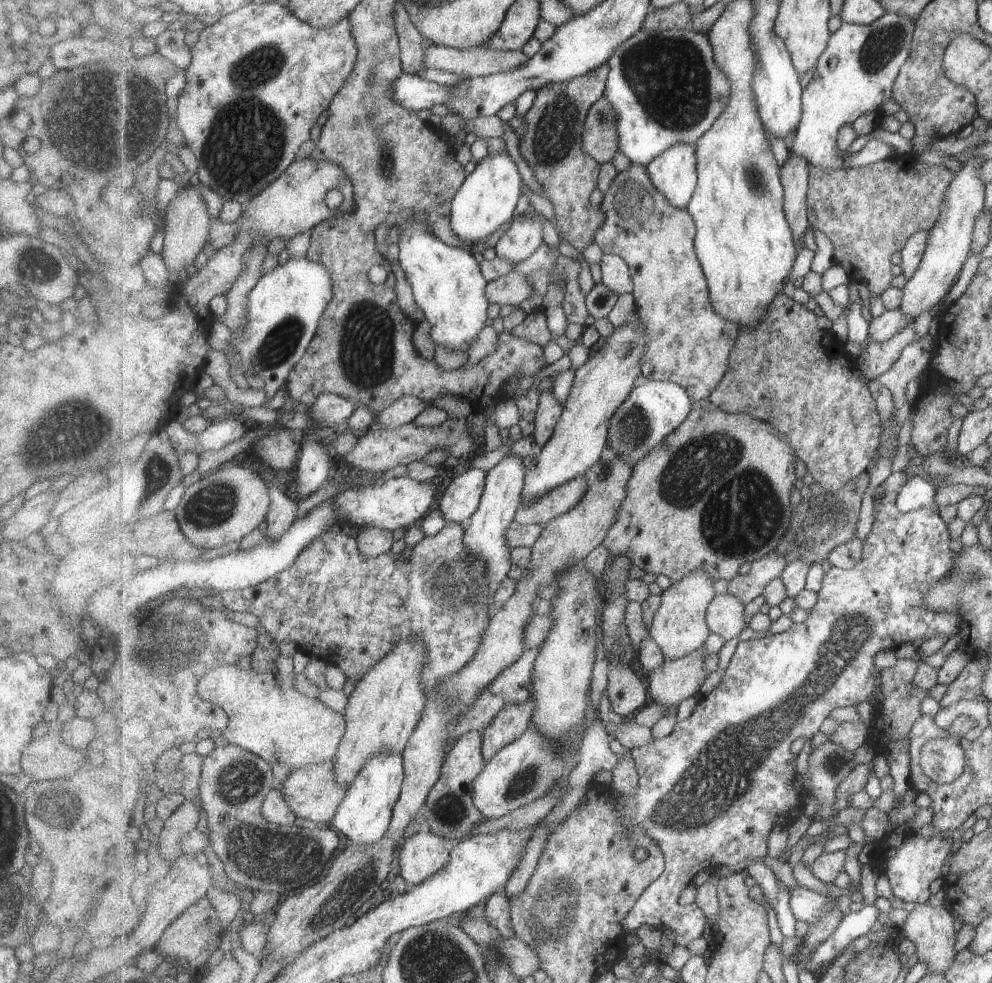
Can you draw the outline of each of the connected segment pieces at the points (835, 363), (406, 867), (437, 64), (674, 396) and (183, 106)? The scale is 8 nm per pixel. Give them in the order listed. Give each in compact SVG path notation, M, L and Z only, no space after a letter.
M783 293L776 296L774 302L769 307L767 316L763 318L763 322L757 328L740 327L734 351L730 356L729 370L727 370L723 382L719 384L719 388L711 394L709 399L715 406L718 406L725 412L735 414L747 413L757 419L773 424L779 434L787 436L787 439L795 450L796 458L804 462L807 471L811 474L814 481L820 484L821 490L836 493L839 490L843 490L851 480L871 469L872 463L875 461L875 456L877 456L877 452L880 452L880 446L882 445L881 434L883 433L884 420L881 418L871 389L861 382L859 379L861 376L857 376L857 370L859 369L858 359L851 356L845 350L845 343L837 339L830 330L819 328L817 326L818 319L817 314L803 305L803 302L799 302L795 298L786 296Z
M419 831L405 840L399 850L401 876L415 887L451 862L452 843L434 831Z
M429 44L425 53L428 68L437 68L467 77L484 77L497 73L513 72L527 64L530 57L523 49L503 52L485 46L471 49Z
M647 381L634 388L611 420L609 445L623 462L635 466L661 444L674 430L681 427L693 412L694 401L686 388L669 381Z
M278 1L248 4L230 15L224 16L219 22L206 26L200 33L200 39L197 44L192 46L193 60L191 61L191 66L185 72L186 85L177 97L177 124L179 124L179 130L184 136L185 145L191 149L198 161L197 174L203 184L213 188L226 201L240 202L244 206L254 196L269 187L301 156L299 148L305 142L311 140L313 126L317 126L317 122L319 122L323 112L328 112L331 102L345 86L347 78L353 74L357 65L358 54L358 44L355 42L354 32L348 18L337 22L331 28L318 29L303 22L303 20L299 20L289 8L280 5Z

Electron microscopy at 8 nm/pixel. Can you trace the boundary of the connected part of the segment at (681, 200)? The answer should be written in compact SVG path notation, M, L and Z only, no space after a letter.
M675 144L646 166L653 184L677 208L687 208L698 187L696 144Z

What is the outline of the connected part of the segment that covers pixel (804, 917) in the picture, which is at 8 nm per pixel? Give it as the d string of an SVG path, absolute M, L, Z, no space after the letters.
M798 884L790 894L790 908L799 921L817 924L817 920L821 920L825 914L831 912L829 897L820 892L813 892L813 890Z

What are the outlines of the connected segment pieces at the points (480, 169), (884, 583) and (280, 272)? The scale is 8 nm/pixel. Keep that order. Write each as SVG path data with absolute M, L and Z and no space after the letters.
M503 150L493 156L486 156L479 161L466 182L460 188L452 202L451 226L453 232L465 242L487 240L493 232L499 230L501 224L513 221L517 200L523 194L524 180L519 166L509 150Z
M902 470L891 473L891 476L881 484L881 488L877 492L877 496L875 496L875 524L873 524L873 532L863 542L863 560L853 569L834 567L826 572L823 588L818 592L819 600L810 611L810 617L805 622L793 623L789 630L781 634L775 634L775 636L765 636L763 640L740 641L719 685L696 704L694 711L689 716L678 722L676 729L669 736L665 738L654 738L653 736L652 742L647 746L632 749L633 762L637 765L640 774L639 788L637 788L637 794L633 794L633 796L625 796L625 794L617 792L619 810L623 814L621 820L623 820L625 828L627 828L627 832L633 832L637 828L645 828L645 832L660 844L663 854L666 856L666 871L643 892L639 897L638 903L635 904L629 916L625 918L623 926L625 926L627 932L636 932L636 930L645 925L657 929L669 928L675 934L675 944L683 945L684 947L689 946L693 940L703 937L703 932L707 928L705 912L697 906L696 902L687 906L681 904L679 898L681 898L683 890L694 882L695 876L703 869L715 871L720 866L726 866L735 874L745 874L749 864L761 862L764 858L767 858L767 839L769 834L773 832L773 829L776 826L791 826L796 820L796 817L793 816L793 810L809 810L812 806L806 795L795 786L799 774L795 771L797 754L791 752L793 741L797 740L797 738L803 738L803 741L811 740L817 732L821 731L823 723L829 718L829 714L835 708L856 707L860 702L871 704L870 698L873 696L875 689L881 690L882 670L875 666L875 660L873 660L877 652L893 650L901 646L901 644L923 640L923 638L931 638L933 636L947 636L947 638L951 638L960 634L961 618L957 614L935 612L925 602L926 590L934 584L939 584L941 580L945 580L951 574L951 570L955 568L956 553L952 550L950 527L945 524L945 520L935 510L919 509L913 512L902 513L897 508L897 497L901 492L901 488L907 482L909 482L909 476Z
M305 256L289 257L286 262L275 266L263 275L249 294L247 324L237 332L237 344L228 353L240 353L239 371L267 380L270 399L286 384L291 371L306 354L333 295L333 278L327 266Z

